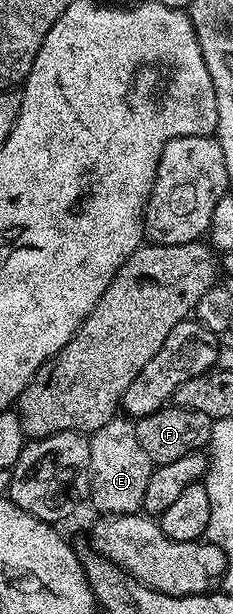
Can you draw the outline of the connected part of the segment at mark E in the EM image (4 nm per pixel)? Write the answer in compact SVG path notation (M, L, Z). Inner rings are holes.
M115 415L104 427L89 434L90 442L90 495L89 504L94 504L102 515L134 515L142 509L144 491L148 491L148 479L156 468L150 456L140 447L140 439L136 435L136 424L129 416Z

